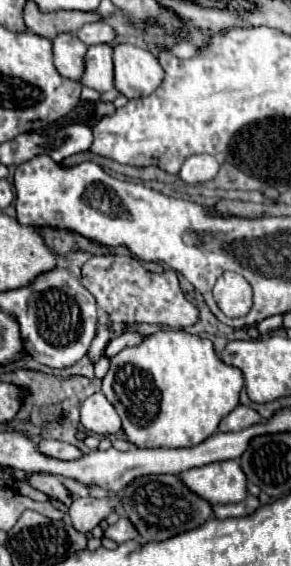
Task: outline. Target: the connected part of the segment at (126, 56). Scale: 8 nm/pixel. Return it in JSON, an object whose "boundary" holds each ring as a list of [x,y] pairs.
{"boundary":[[[118,44],[114,54],[114,86],[126,98],[148,96],[162,82],[162,68],[156,56],[132,44]]]}

